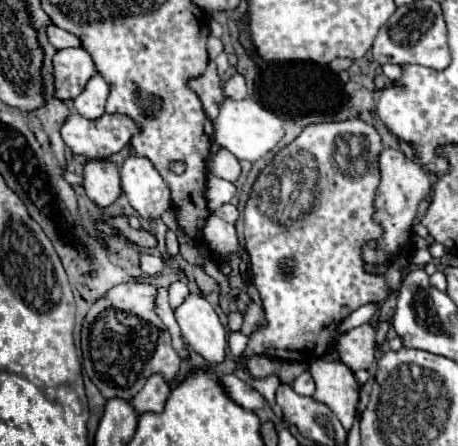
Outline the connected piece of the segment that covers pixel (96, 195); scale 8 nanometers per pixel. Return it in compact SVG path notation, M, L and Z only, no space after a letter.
M89 158L83 164L83 186L87 196L101 208L113 204L121 194L119 166L111 160Z

